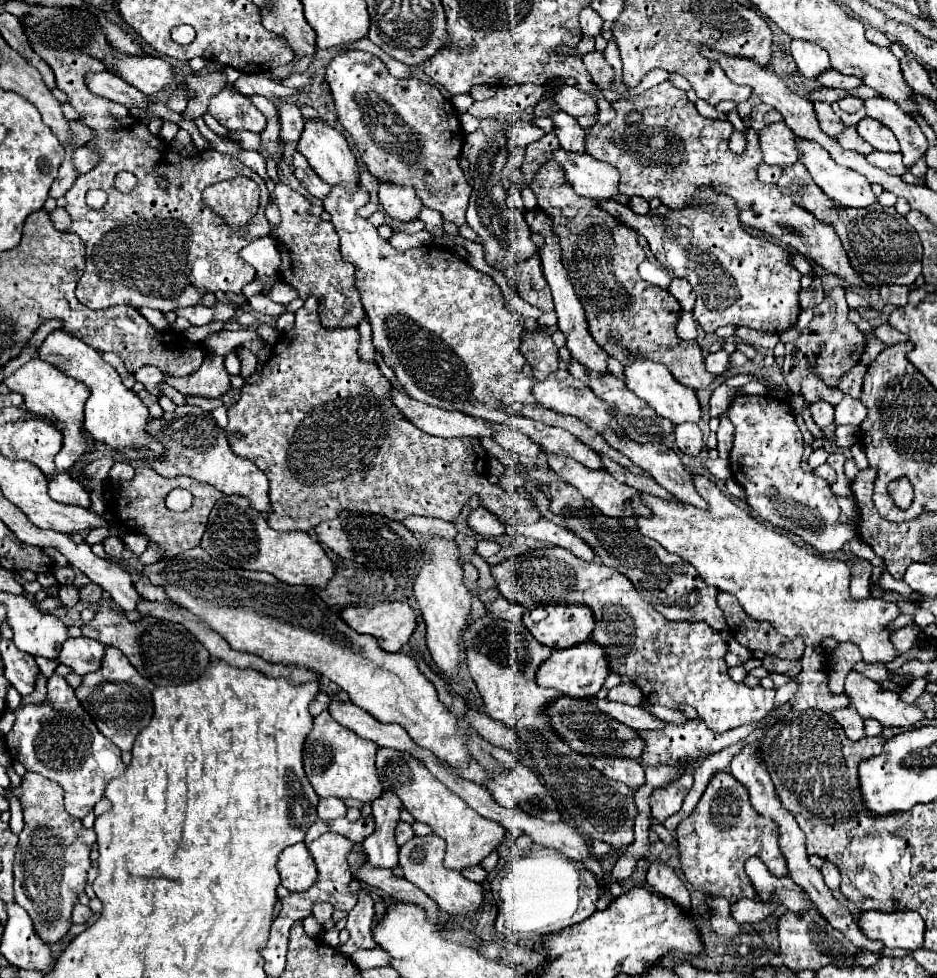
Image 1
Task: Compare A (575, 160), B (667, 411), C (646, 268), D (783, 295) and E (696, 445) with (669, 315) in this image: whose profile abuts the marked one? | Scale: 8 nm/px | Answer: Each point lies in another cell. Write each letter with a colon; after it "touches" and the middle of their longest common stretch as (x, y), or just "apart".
A: touches (571, 184)
B: touches (666, 369)
C: touches (647, 280)
D: touches (617, 218)
E: apart

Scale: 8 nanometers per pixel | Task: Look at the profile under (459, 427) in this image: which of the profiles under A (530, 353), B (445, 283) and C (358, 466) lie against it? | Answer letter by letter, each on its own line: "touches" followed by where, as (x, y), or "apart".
A: apart
B: touches (448, 409)
C: touches (420, 428)

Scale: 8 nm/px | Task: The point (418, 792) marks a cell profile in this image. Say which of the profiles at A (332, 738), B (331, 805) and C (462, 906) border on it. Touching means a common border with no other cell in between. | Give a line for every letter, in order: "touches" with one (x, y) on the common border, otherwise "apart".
A: touches (376, 770)
B: apart
C: touches (444, 854)

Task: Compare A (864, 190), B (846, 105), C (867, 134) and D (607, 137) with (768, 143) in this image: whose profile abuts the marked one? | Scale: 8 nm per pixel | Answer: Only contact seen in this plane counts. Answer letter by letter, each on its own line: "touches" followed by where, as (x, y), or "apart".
A: touches (798, 149)
B: apart
C: apart
D: touches (760, 148)

